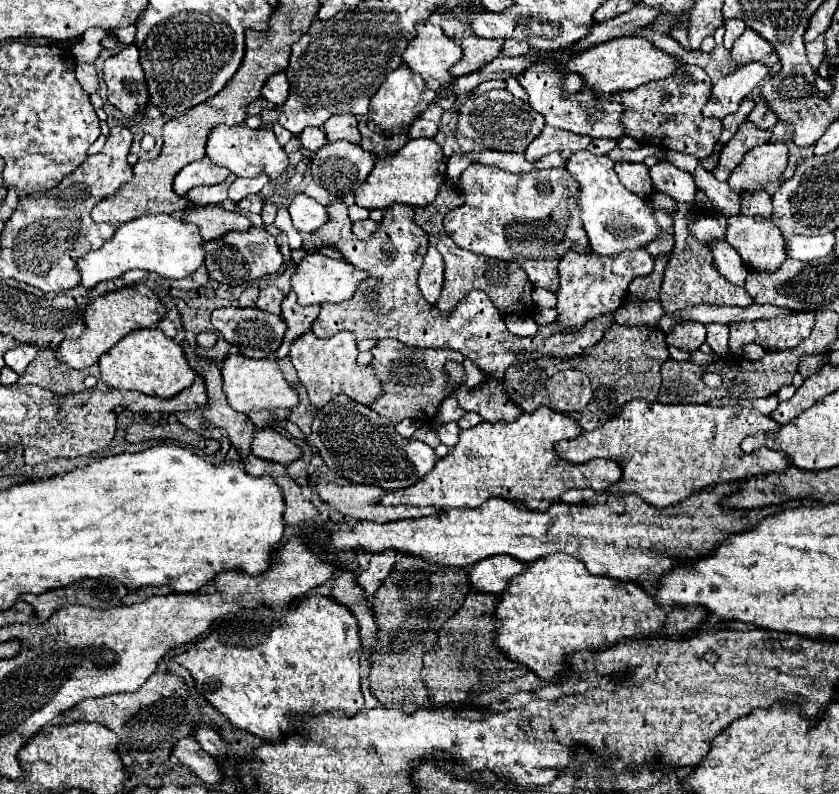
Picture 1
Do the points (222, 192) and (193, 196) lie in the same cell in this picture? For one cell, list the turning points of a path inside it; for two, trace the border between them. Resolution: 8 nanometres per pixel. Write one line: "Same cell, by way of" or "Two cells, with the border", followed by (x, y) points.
Same cell, by way of (208, 195)

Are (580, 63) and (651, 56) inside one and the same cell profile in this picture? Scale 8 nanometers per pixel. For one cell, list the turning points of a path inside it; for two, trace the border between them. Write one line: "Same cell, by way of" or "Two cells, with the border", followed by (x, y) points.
Same cell, by way of (603, 65), (638, 67)

